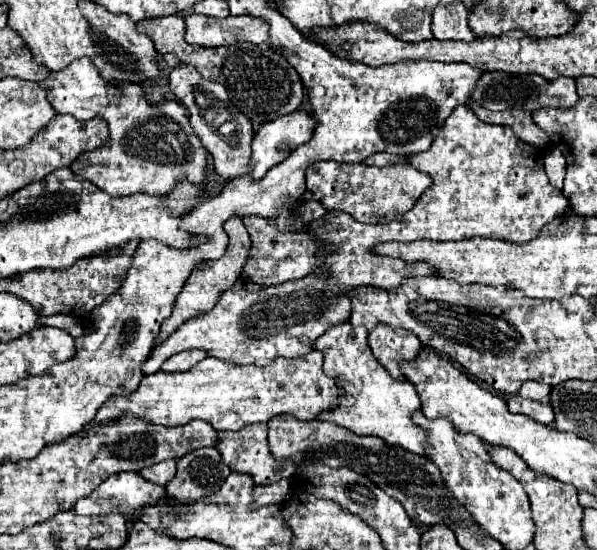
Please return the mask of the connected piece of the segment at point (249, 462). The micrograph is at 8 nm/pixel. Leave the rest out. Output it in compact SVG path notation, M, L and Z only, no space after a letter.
M248 424L238 432L218 432L216 448L222 454L222 460L234 470L234 472L246 472L254 478L256 484L272 484L282 478L290 478L296 470L296 464L292 460L276 460L266 442L266 424Z

